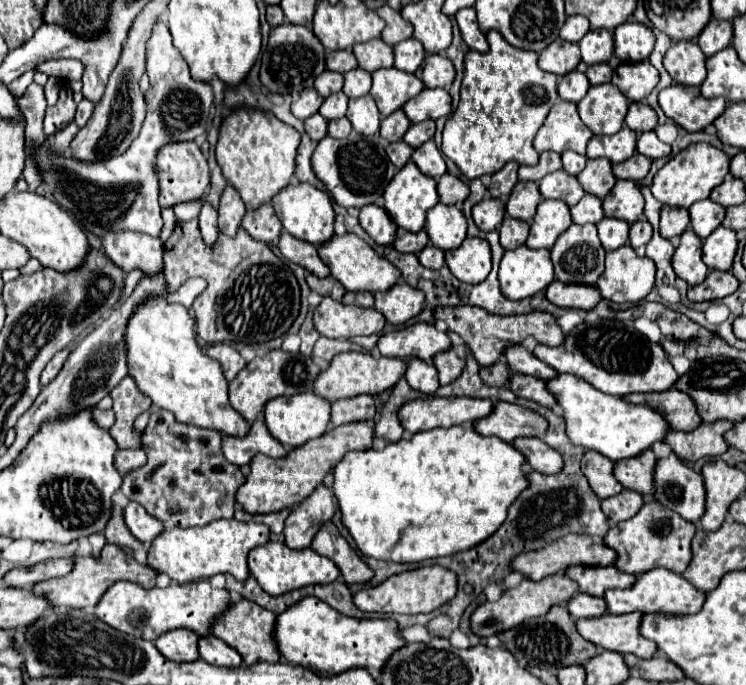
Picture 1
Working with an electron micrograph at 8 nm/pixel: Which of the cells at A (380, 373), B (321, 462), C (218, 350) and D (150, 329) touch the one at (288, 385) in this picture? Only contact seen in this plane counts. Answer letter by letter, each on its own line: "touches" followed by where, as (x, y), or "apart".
A: touches (316, 379)
B: apart
C: touches (238, 373)
D: touches (233, 407)

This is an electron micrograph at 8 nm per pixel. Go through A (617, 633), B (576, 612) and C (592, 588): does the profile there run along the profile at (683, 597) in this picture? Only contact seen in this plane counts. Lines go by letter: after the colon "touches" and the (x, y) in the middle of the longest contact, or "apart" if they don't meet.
A: touches (626, 613)
B: touches (606, 604)
C: touches (621, 588)

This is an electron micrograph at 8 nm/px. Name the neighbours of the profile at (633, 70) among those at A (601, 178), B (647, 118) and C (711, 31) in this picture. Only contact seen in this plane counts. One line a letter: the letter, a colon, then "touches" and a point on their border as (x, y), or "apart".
A: apart
B: touches (636, 101)
C: apart

